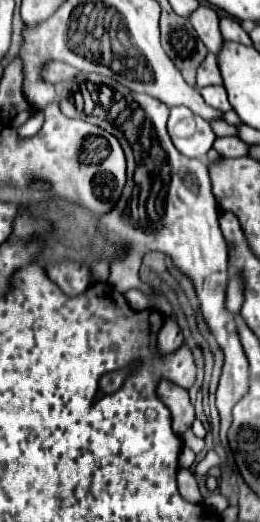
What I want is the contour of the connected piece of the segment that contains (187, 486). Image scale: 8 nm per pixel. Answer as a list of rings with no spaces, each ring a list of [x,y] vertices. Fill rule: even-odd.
[[[180,468],[180,470],[178,470],[178,490],[180,490],[180,494],[182,494],[188,502],[202,506],[204,498],[202,498],[202,494],[200,494],[200,490],[198,490],[196,478],[194,478],[194,474],[192,474],[190,470],[186,470],[186,468]]]

